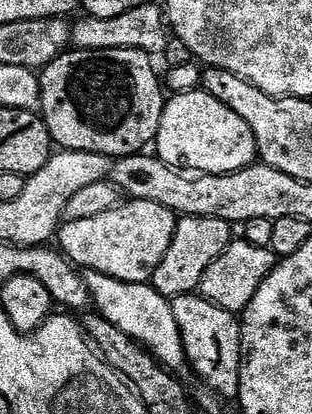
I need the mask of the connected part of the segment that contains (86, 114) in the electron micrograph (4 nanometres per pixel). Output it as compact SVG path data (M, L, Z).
M67 50L46 68L41 69L42 106L40 115L48 126L50 139L68 152L91 152L111 158L137 156L155 143L160 130L164 84L154 73L149 55L140 50Z

